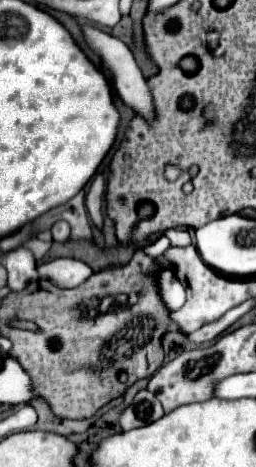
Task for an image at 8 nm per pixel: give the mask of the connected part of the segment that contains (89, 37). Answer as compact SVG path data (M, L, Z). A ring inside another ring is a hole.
M83 25L81 31L83 31L85 43L93 49L95 55L99 55L103 67L111 71L111 75L113 75L113 85L115 85L119 97L121 97L129 107L133 107L133 111L139 111L145 119L153 119L153 101L151 101L147 83L145 83L145 77L143 77L141 69L137 67L137 63L135 63L135 59L133 59L133 53L129 51L129 47L127 47L121 39L113 39L113 35L105 33L105 31L97 29L97 27Z

